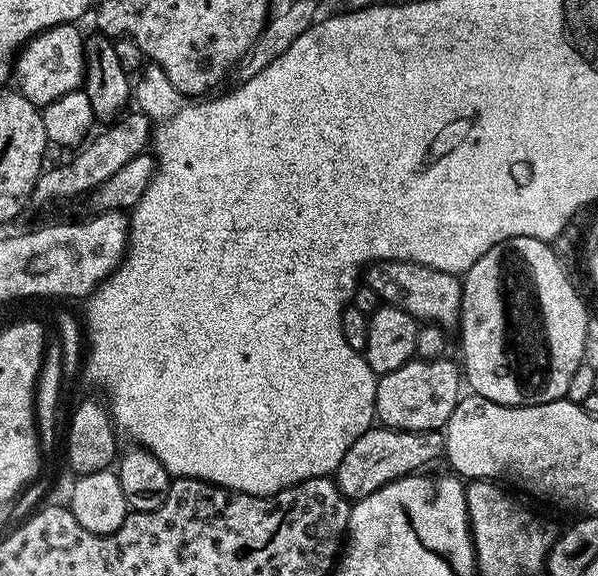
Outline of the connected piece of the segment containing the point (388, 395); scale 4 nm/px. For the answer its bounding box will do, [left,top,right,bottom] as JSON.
[376,357,462,431]

